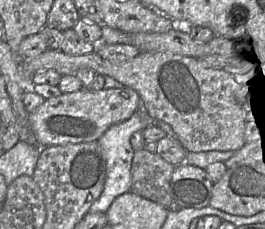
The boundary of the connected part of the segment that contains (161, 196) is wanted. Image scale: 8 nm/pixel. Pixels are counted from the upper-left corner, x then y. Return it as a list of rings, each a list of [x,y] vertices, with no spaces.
[[[145,148],[134,151],[132,166],[131,166],[131,190],[130,191],[134,194],[140,195],[141,197],[151,200],[165,207],[168,210],[180,209],[180,208],[174,208],[173,199],[171,196],[170,182],[171,182],[171,176],[174,171],[174,168],[175,166],[162,159],[156,152],[151,153]]]

